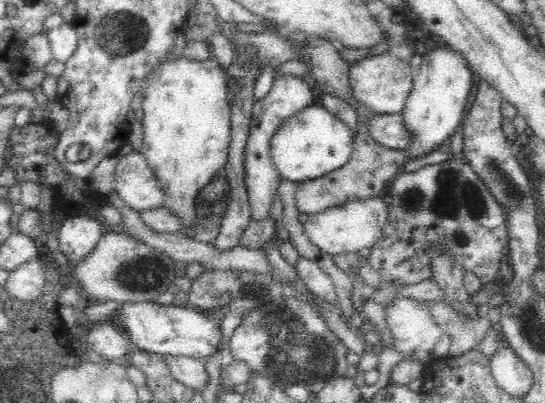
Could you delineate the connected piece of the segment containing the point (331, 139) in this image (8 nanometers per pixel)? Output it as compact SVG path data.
M312 104L282 121L271 139L271 158L282 179L310 180L343 167L353 155L355 136L334 113Z

